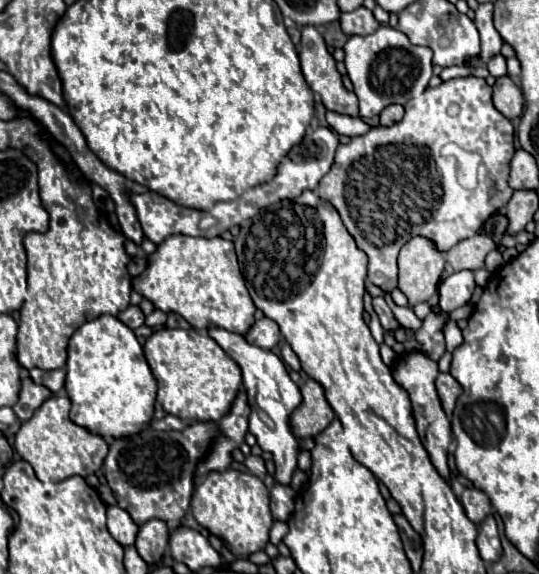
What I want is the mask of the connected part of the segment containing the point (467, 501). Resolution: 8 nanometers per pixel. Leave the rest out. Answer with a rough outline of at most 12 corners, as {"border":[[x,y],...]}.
{"border":[[464,489],[460,503],[476,525],[492,511],[488,495]]}

